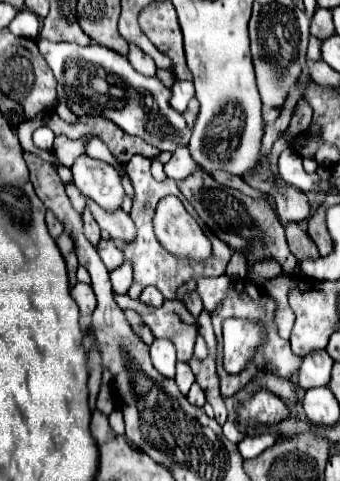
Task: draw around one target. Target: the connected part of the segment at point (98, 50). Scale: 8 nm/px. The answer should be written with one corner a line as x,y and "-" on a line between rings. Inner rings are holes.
37,38
37,46
45,58
45,62
49,64
49,68
53,70
55,78
57,78
57,94
59,100
75,112
75,114
103,114
103,118
113,120
121,130
125,130
131,136
139,136
143,138
147,144
159,148
159,150
169,150
175,152
179,146
189,146
189,138
191,138
191,128
187,126
185,118
181,112
177,112
171,106
171,90
163,86
163,82
159,82
157,76
149,78
139,74
125,56
99,46
99,44
91,44
91,46
63,46
63,42
51,42
45,38

